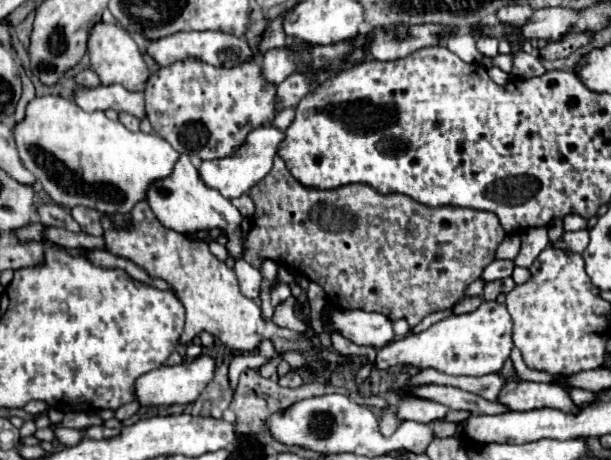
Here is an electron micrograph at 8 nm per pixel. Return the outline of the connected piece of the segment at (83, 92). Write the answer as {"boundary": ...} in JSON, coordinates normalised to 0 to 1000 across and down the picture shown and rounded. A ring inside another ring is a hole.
{"boundary":[[[196,183],[183,187],[160,187],[160,191],[124,191],[121,196],[121,222],[141,243],[154,239],[190,239],[190,243],[209,243],[223,257],[236,257],[236,209],[226,200],[209,200]]]}

